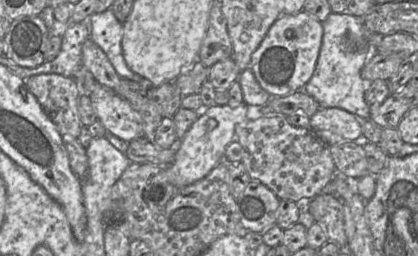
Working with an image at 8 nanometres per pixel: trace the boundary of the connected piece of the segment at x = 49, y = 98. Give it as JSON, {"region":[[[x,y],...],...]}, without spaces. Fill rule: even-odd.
{"region":[[[41,73],[29,76],[24,81],[63,141],[78,138],[82,123],[78,110],[80,95],[75,79],[60,74]]]}

